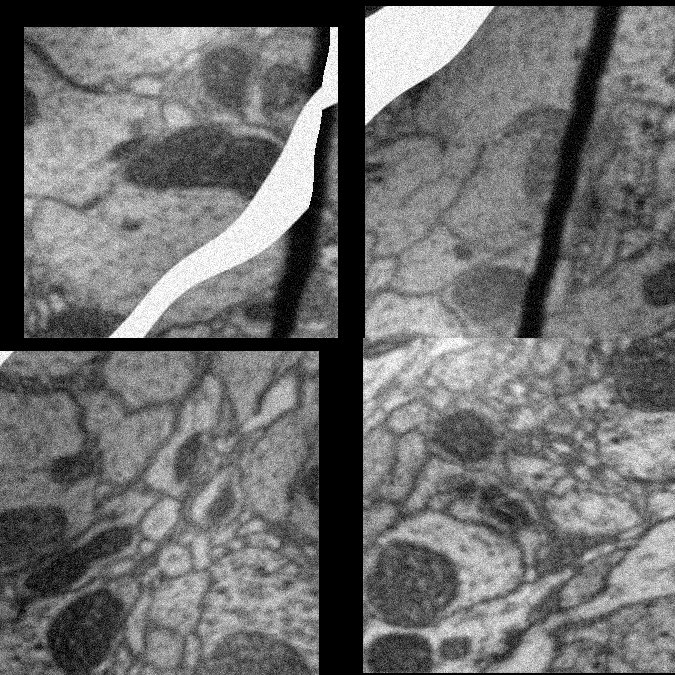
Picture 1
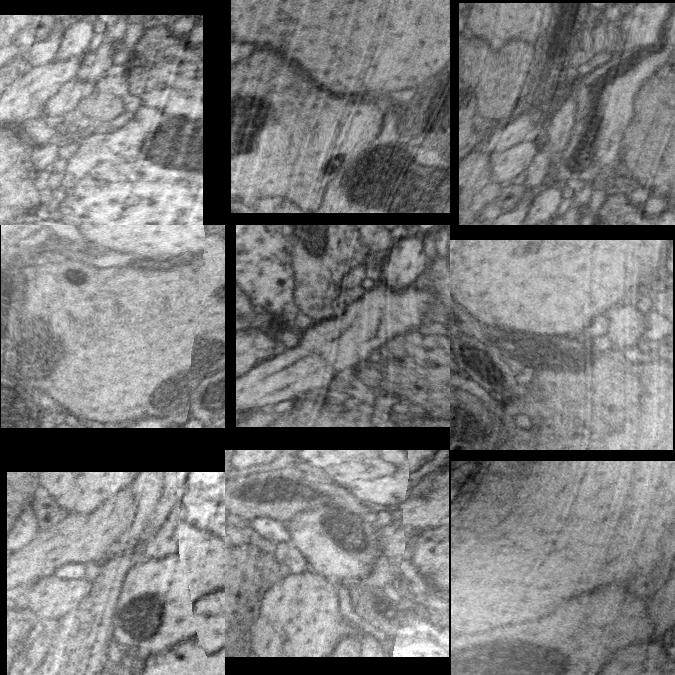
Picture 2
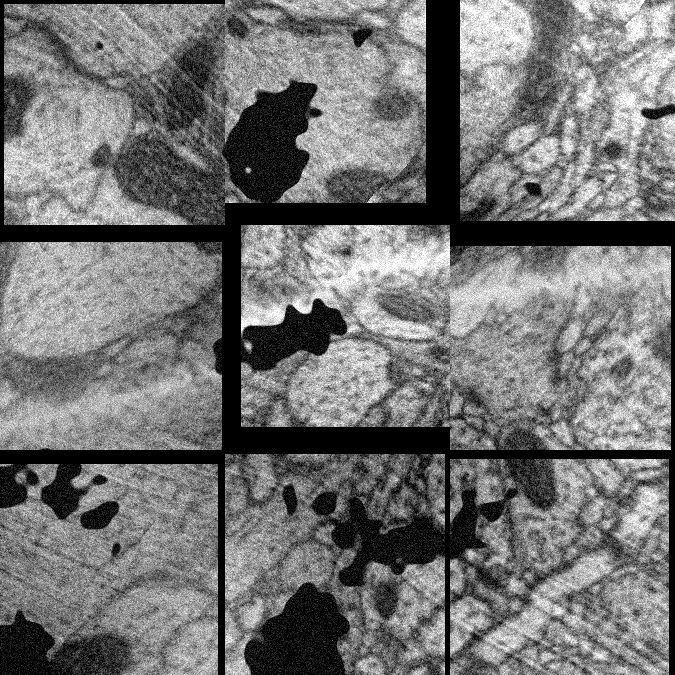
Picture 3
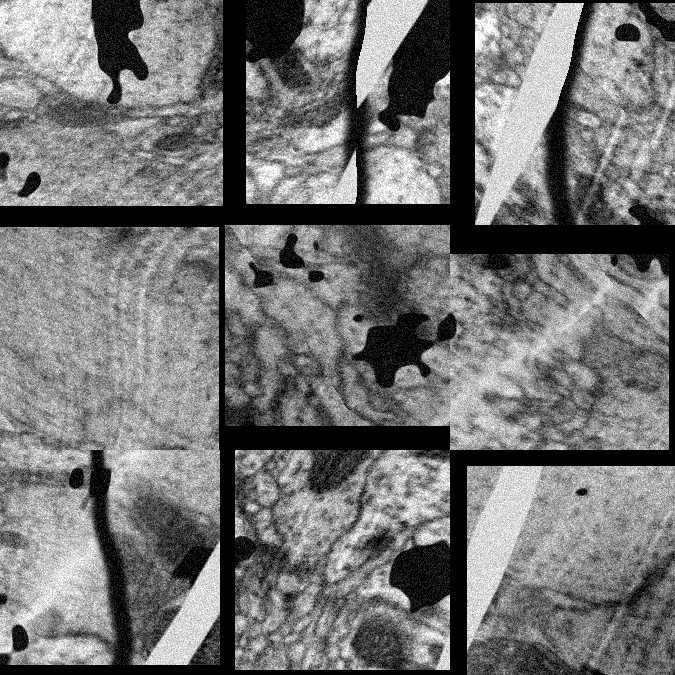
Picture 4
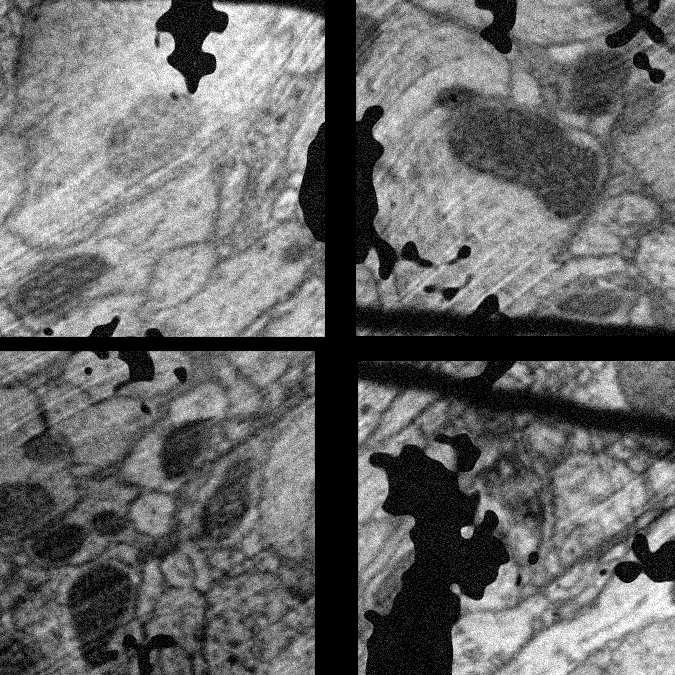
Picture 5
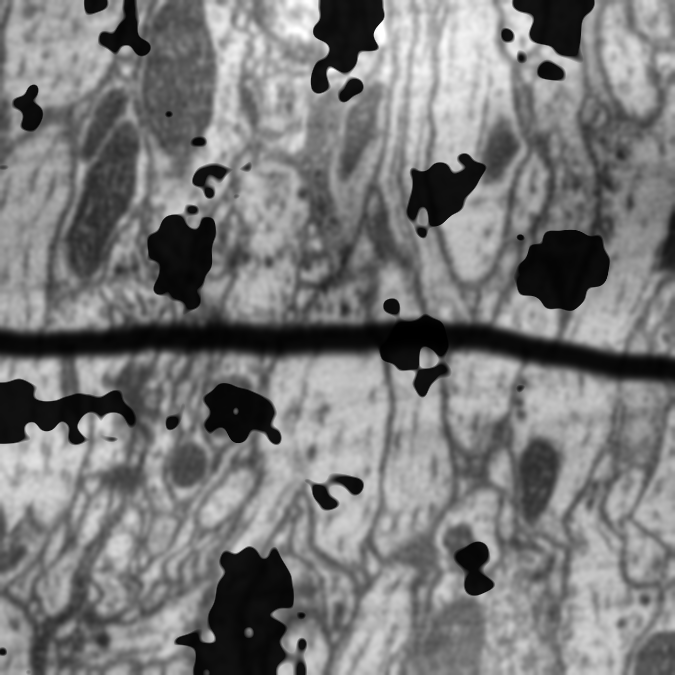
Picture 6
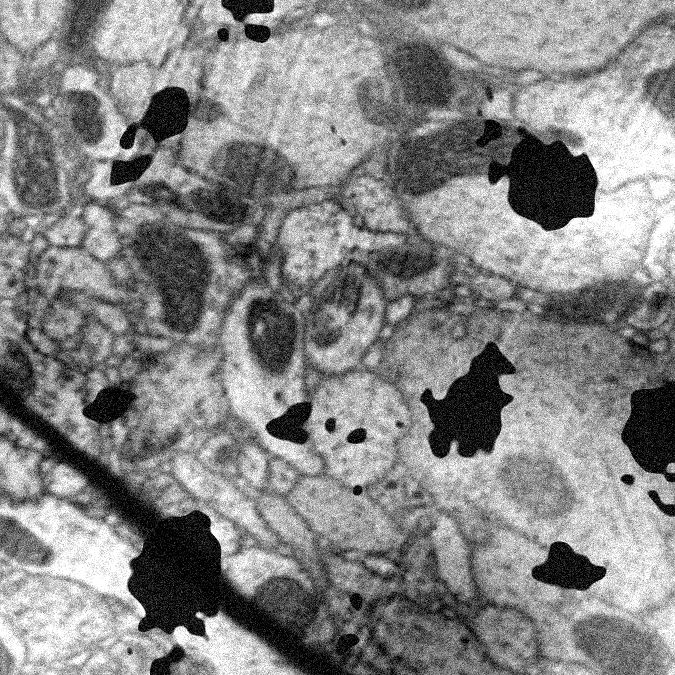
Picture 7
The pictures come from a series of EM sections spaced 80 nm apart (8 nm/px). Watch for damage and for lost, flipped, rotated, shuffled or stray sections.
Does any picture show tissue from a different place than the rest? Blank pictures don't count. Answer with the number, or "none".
6

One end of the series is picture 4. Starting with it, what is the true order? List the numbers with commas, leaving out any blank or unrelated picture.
4, 3, 2, 7, 5, 1

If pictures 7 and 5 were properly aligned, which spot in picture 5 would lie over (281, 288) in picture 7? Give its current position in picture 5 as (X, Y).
(8, 628)

